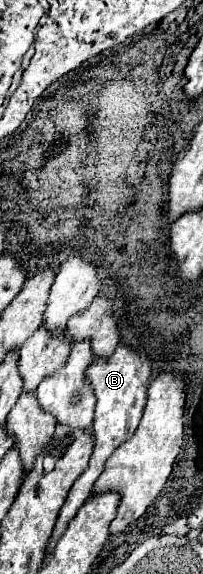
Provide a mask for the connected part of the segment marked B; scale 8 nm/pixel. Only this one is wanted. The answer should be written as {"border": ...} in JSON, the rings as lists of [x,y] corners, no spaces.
{"border":[[[118,344],[116,354],[112,354],[110,358],[96,358],[88,366],[86,380],[90,382],[90,386],[94,390],[94,396],[96,396],[96,414],[94,414],[94,430],[92,430],[94,452],[90,456],[90,468],[74,482],[64,506],[60,508],[60,516],[58,516],[54,532],[52,532],[50,540],[48,540],[46,552],[54,550],[54,542],[58,542],[60,534],[66,532],[66,524],[76,516],[78,508],[92,494],[94,482],[102,474],[106,460],[112,456],[112,452],[120,444],[124,444],[136,432],[140,416],[142,416],[142,408],[146,404],[146,380],[148,378],[150,378],[150,362],[148,362],[148,358],[138,354],[136,350],[130,350],[130,348],[122,346],[122,344]]]}

